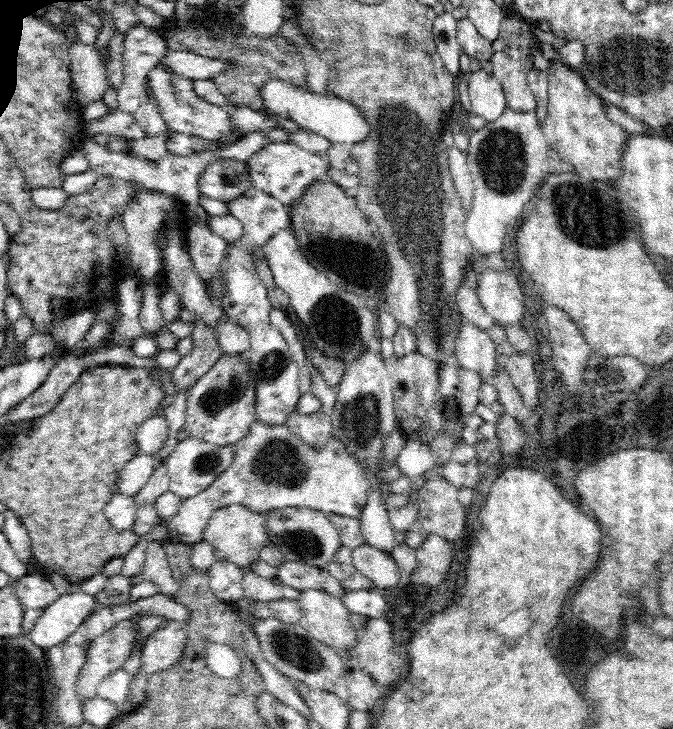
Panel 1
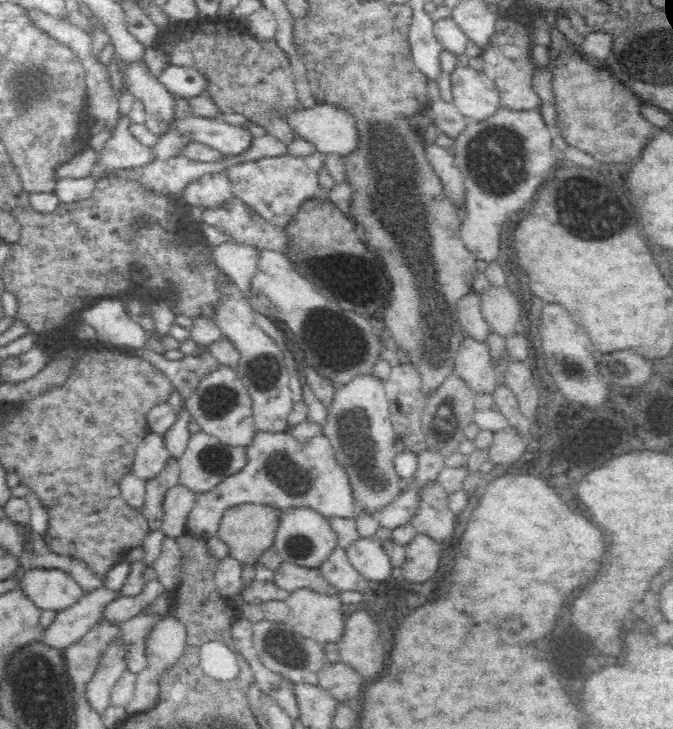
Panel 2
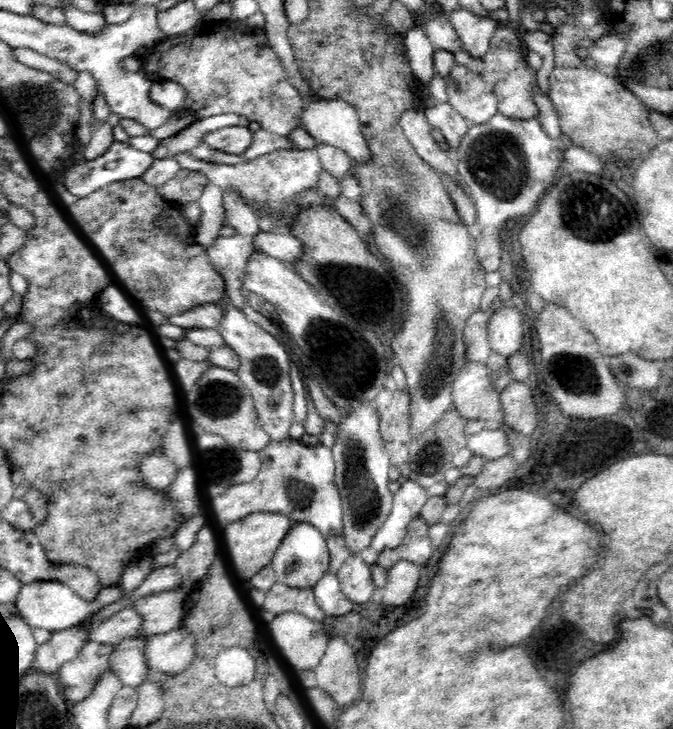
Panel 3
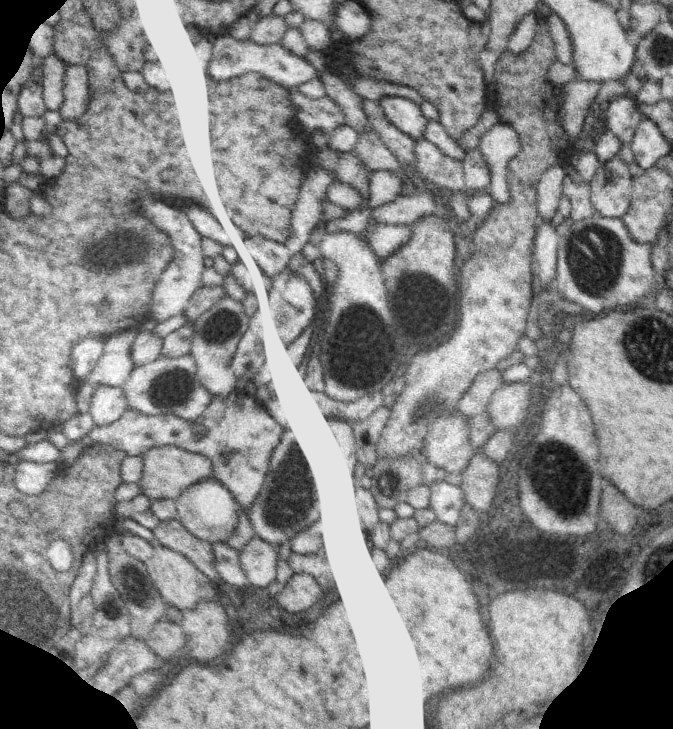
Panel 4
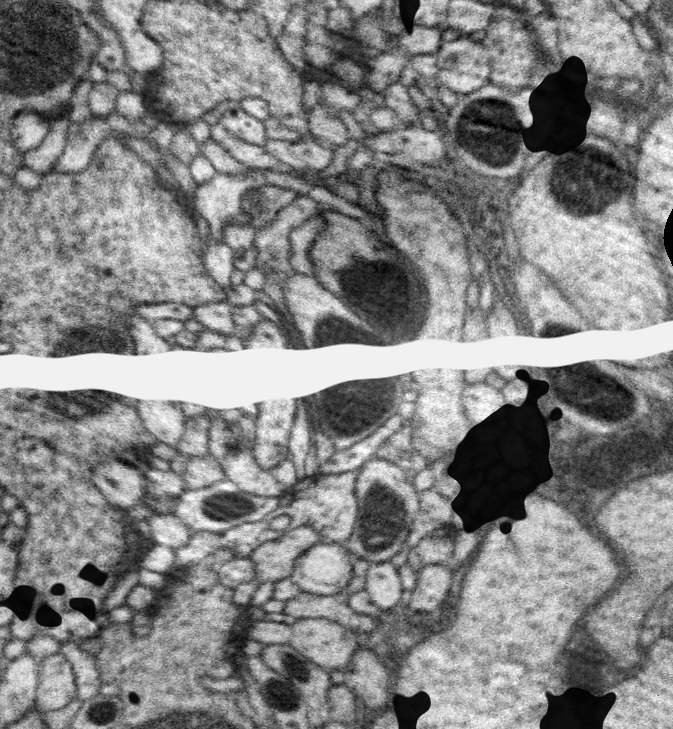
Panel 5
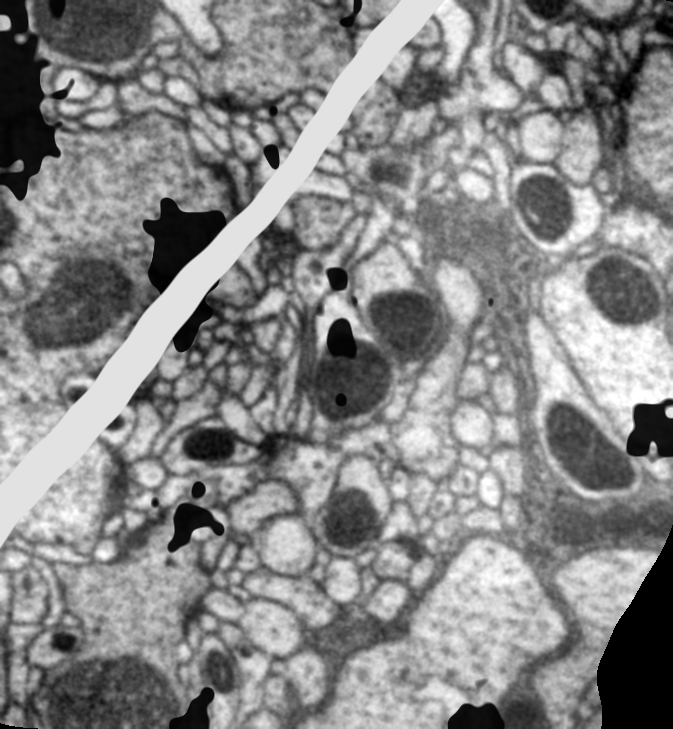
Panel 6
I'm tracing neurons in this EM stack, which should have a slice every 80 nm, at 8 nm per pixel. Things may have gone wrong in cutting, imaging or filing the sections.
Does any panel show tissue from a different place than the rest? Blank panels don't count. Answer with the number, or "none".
none

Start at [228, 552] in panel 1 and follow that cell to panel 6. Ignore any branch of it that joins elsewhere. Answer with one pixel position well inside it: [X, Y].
[267, 499]

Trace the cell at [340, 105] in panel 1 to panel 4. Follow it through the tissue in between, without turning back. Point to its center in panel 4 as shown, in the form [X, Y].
[499, 146]

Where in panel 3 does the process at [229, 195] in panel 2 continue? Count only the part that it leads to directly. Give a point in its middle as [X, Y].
[187, 187]

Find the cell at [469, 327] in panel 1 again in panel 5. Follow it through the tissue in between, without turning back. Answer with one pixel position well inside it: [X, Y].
[485, 404]

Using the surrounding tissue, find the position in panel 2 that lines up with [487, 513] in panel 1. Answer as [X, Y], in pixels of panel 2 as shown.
[479, 512]

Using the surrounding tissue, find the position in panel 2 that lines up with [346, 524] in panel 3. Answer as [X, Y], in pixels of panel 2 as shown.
[355, 505]

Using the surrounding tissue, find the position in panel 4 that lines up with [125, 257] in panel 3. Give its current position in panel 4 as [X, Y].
[226, 158]

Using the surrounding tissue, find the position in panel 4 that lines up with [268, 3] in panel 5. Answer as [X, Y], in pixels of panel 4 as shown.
[500, 25]

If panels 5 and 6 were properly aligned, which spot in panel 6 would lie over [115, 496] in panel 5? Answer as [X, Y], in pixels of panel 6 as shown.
[113, 439]

